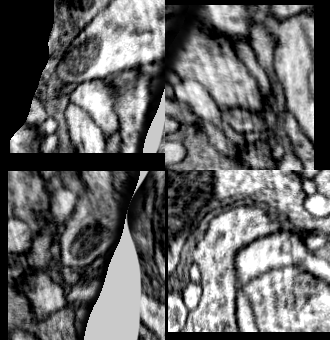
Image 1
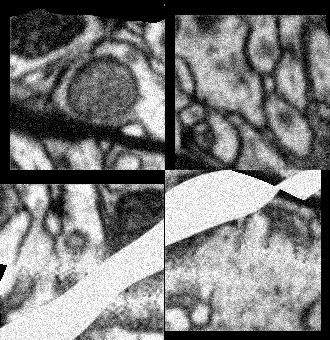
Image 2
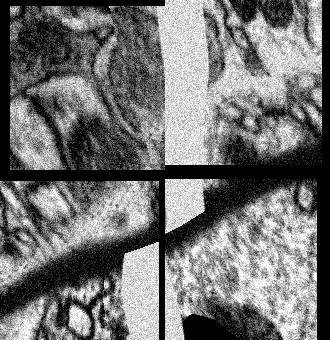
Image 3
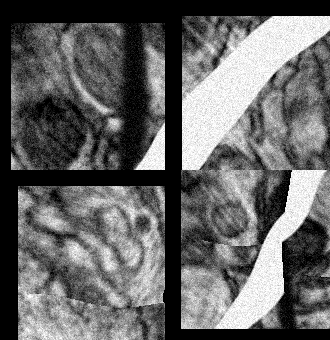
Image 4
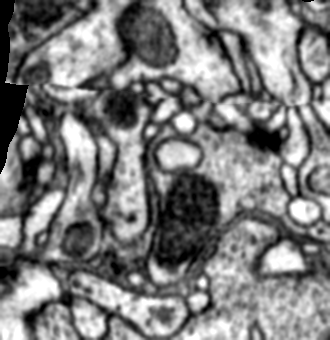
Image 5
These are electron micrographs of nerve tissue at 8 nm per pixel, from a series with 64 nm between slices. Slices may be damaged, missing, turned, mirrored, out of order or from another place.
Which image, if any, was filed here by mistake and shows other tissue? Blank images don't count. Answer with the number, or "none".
none

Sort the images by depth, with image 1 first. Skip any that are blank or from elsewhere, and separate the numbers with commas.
1, 5, 2, 4, 3

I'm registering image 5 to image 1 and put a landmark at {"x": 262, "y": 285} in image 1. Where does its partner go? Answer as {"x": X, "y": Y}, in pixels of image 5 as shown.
{"x": 266, "y": 293}

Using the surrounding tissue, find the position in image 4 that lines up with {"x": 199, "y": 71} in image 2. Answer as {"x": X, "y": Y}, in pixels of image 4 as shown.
{"x": 157, "y": 81}

